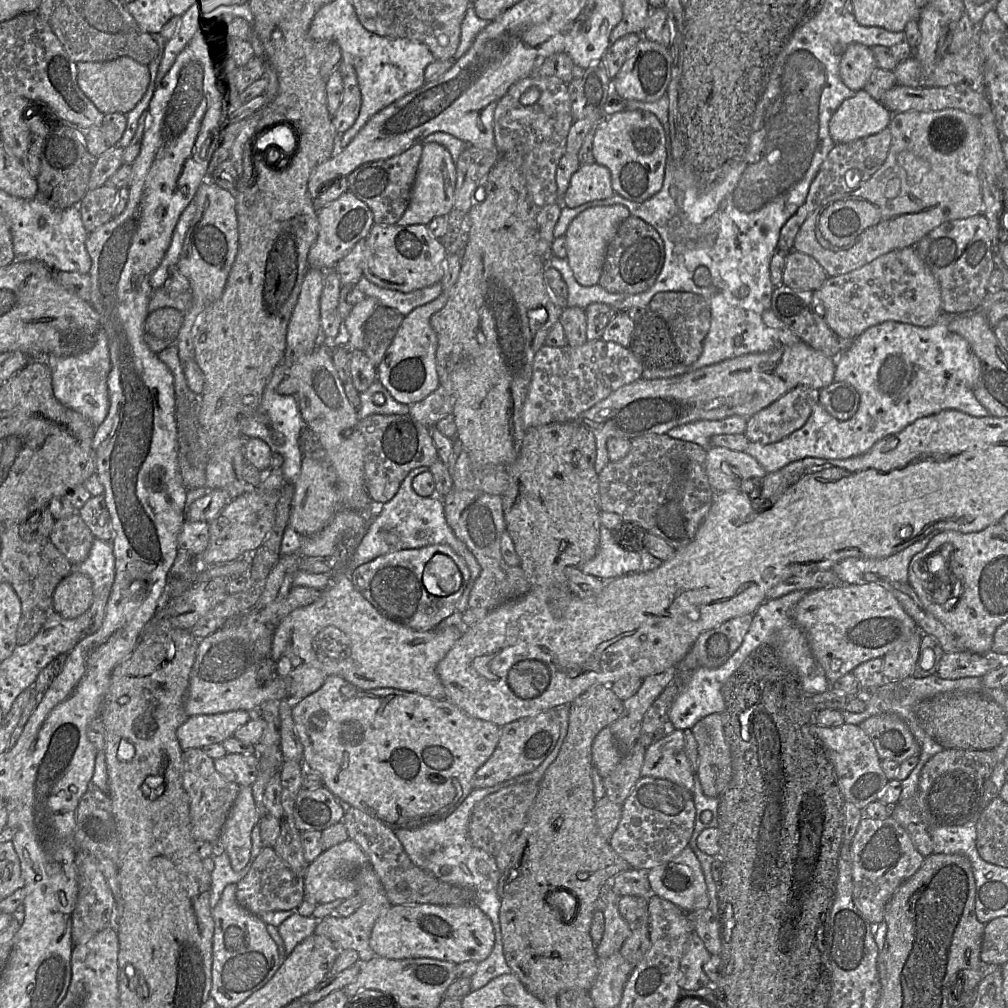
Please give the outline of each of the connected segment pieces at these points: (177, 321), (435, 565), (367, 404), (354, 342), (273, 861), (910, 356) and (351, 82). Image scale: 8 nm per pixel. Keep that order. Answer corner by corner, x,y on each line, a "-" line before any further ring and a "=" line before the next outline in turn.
172,307
159,308
148,315
144,325
145,333
175,343
183,320
183,312
=
434,555
424,568
424,586
434,596
451,595
460,590
462,582
462,574
458,566
447,555
=
376,380
366,391
360,393
358,415
365,418
373,414
407,415
410,406
396,401
389,391
=
366,297
356,304
343,320
343,334
340,338
340,344
346,345
352,352
363,351
365,323
379,305
379,301
374,297
=
265,846
248,874
236,884
236,898
243,908
258,916
264,912
297,909
304,899
304,879
291,871
273,847
=
943,312
930,327
895,321
869,327
835,359
834,381
851,384
860,395
855,414
841,421
818,402
801,428
778,442
750,442
745,452
772,473
806,457
846,459
864,454
882,438
942,410
958,410
974,417
990,415
973,392
976,369
971,362
972,350
964,338
949,331
951,317
=
343,55
338,66
343,79
343,95
332,125
338,136
350,128
357,119
361,107
361,92
351,55

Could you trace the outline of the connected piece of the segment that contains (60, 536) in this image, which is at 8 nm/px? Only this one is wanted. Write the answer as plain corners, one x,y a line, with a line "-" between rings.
76,511
70,517
55,520
49,539
75,565
87,558
95,538

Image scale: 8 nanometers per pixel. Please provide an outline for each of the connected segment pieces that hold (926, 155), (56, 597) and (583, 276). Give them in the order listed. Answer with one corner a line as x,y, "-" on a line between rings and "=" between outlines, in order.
944,109
932,112
909,111
893,113
889,128
892,134
891,146
888,156
880,169
858,189
852,192
836,193
823,200
804,221
796,235
794,250
812,256
824,268
828,276
847,274
871,263
878,257
889,252
907,247
915,247
922,238
944,222
966,219
979,214
984,214
984,202
979,177
979,166
984,156
984,149
983,130
979,116
960,109
=
79,571
70,572
53,593
54,611
73,619
88,611
94,599
91,579
=
614,204
587,208
571,221
564,234
567,249
566,259
579,284
583,286
598,284
607,246
617,233
620,224
630,215
627,207
622,204

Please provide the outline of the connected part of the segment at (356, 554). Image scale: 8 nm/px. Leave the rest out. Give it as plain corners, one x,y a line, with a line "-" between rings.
421,466
412,469
403,482
396,495
387,503
377,506
377,514
375,511
367,512
368,520
371,520
368,529
359,545
352,552
348,563
343,563
343,569
337,567
337,571
348,572
351,576
352,572
360,565
367,563
376,557
391,552
397,552
404,549
415,549
435,544
449,545
456,554
461,556
470,571
470,579
475,581
481,571
481,567
473,554
466,545
460,541
448,525
445,517
444,501
438,496
422,497
413,489
415,478
424,473
430,472
430,467

